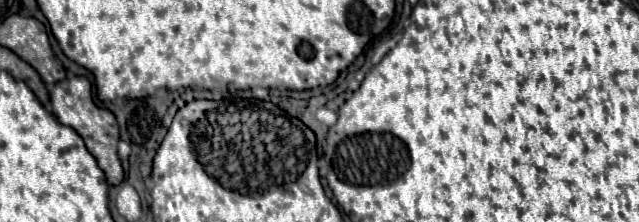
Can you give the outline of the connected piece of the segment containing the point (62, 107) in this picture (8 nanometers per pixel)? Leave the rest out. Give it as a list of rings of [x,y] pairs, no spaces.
[[[72,77],[72,79],[58,81],[50,91],[50,101],[52,101],[54,115],[58,117],[58,121],[74,127],[82,135],[88,151],[96,157],[100,169],[106,173],[108,183],[120,185],[124,181],[124,169],[122,169],[122,163],[118,159],[118,139],[120,139],[118,123],[116,123],[116,117],[112,111],[102,109],[94,103],[92,85],[90,85],[88,77]]]

